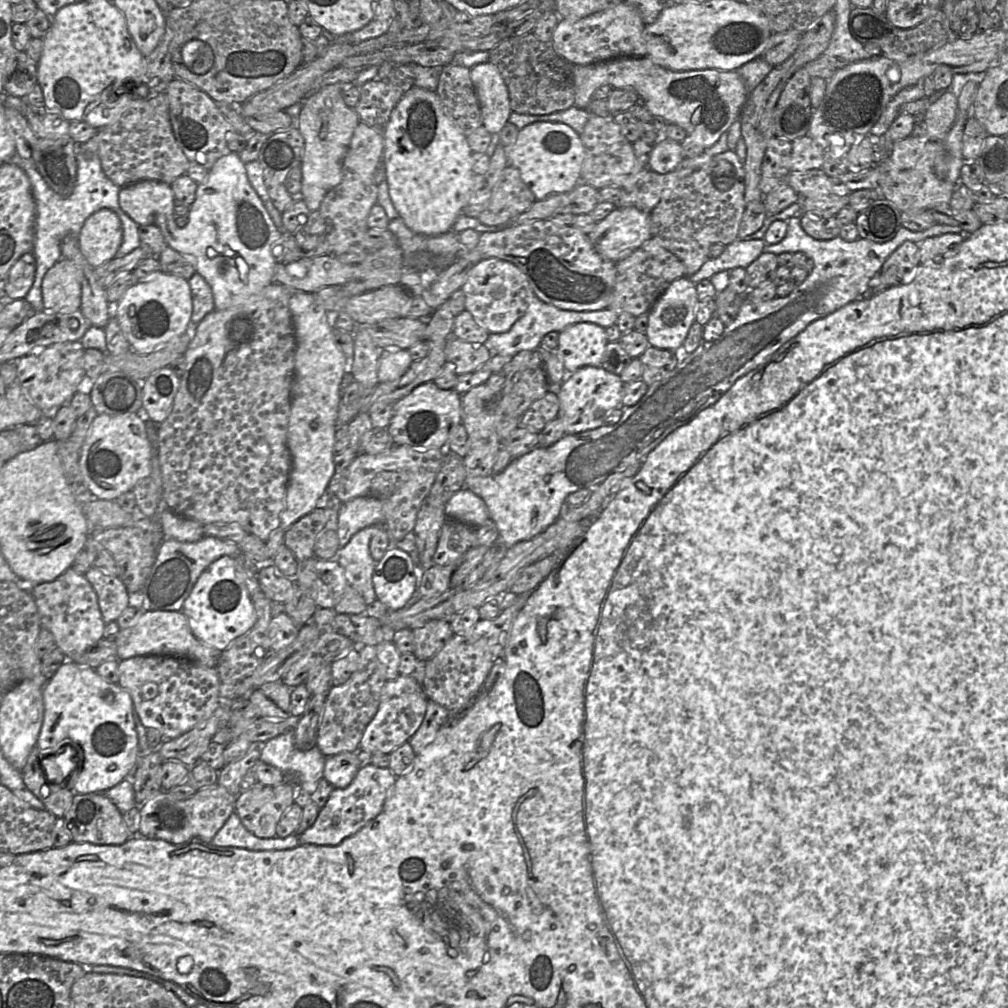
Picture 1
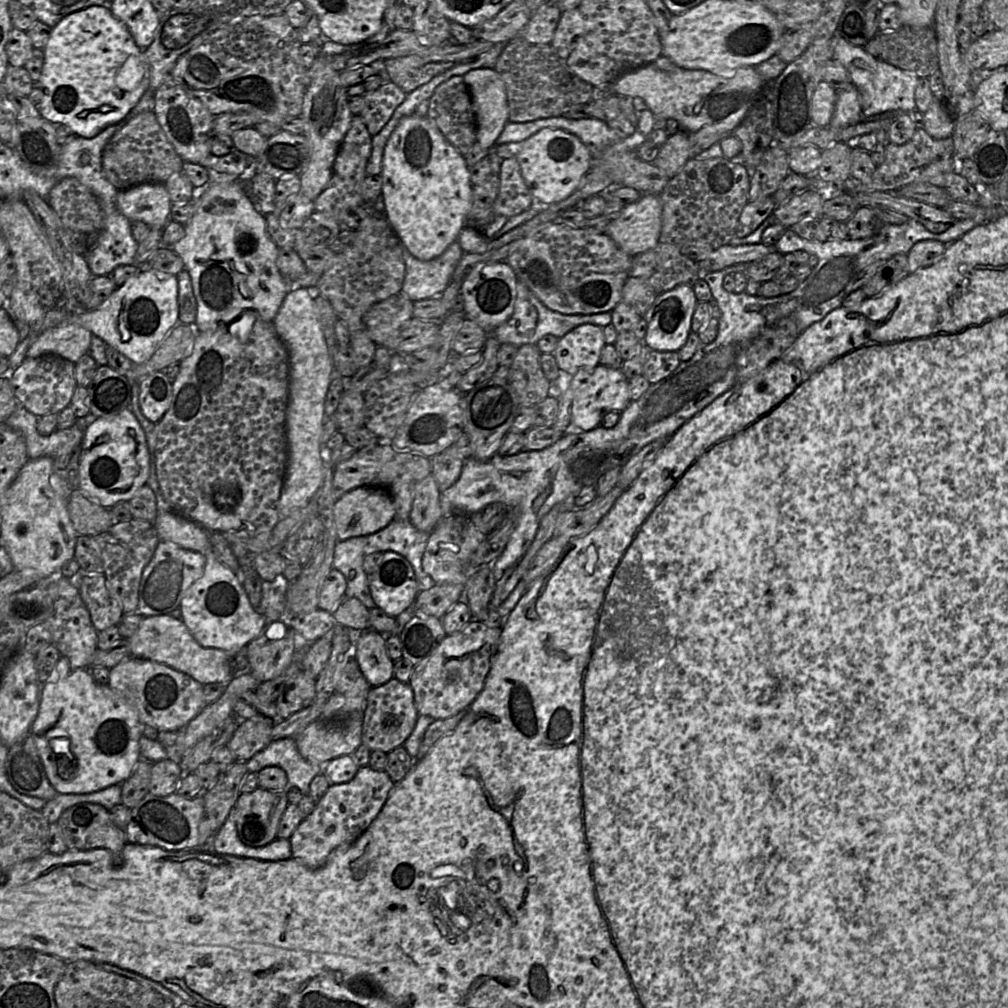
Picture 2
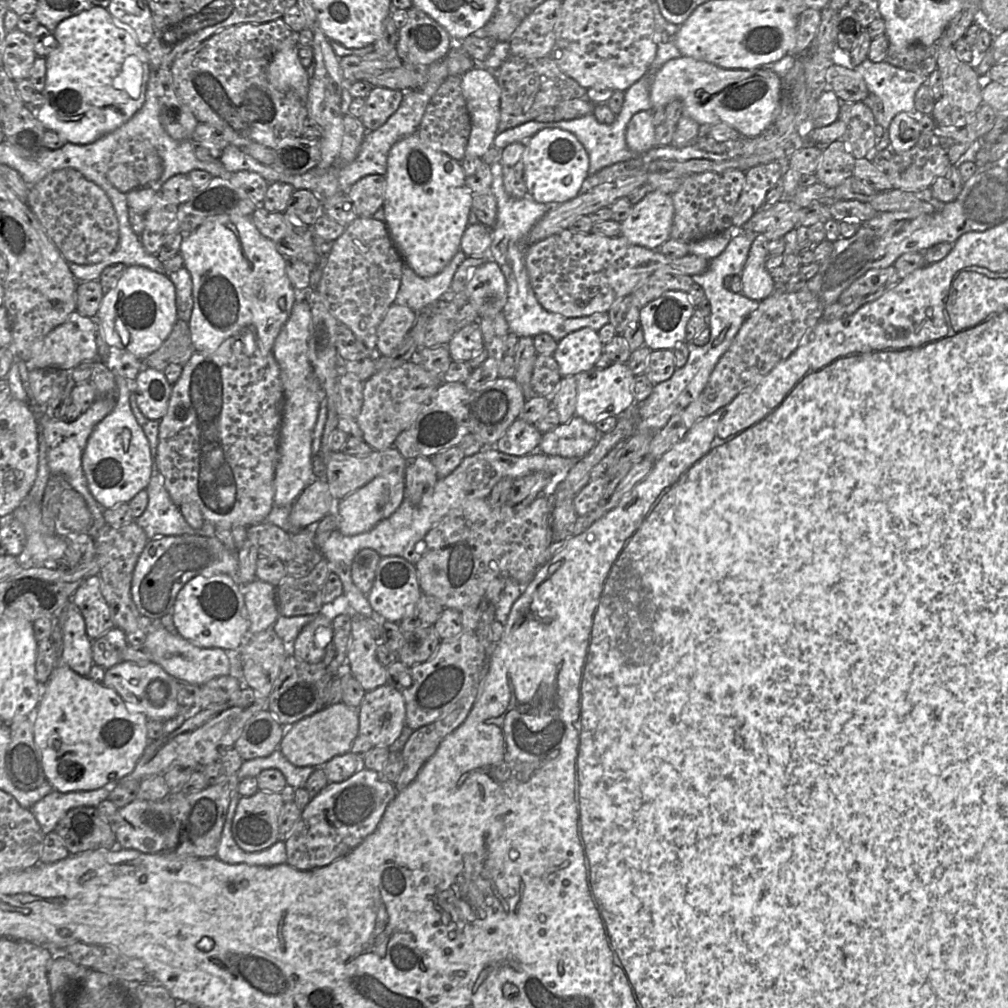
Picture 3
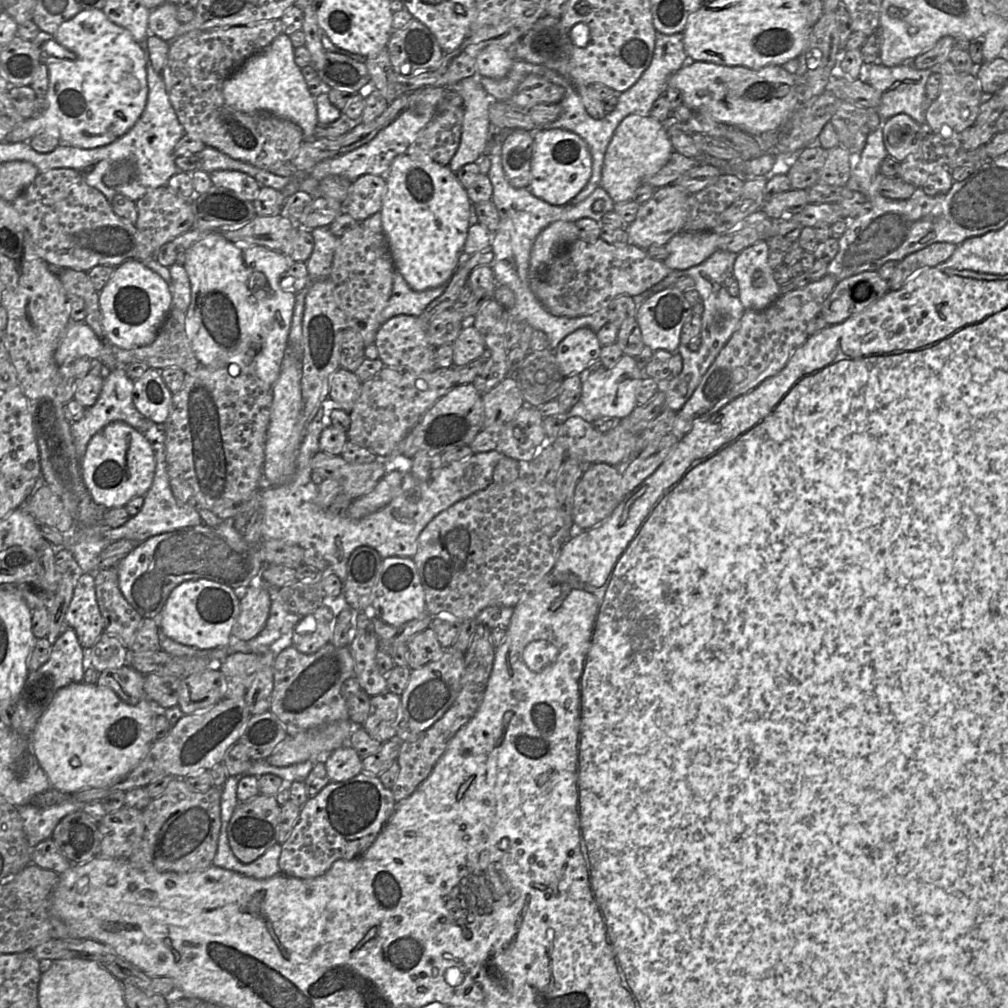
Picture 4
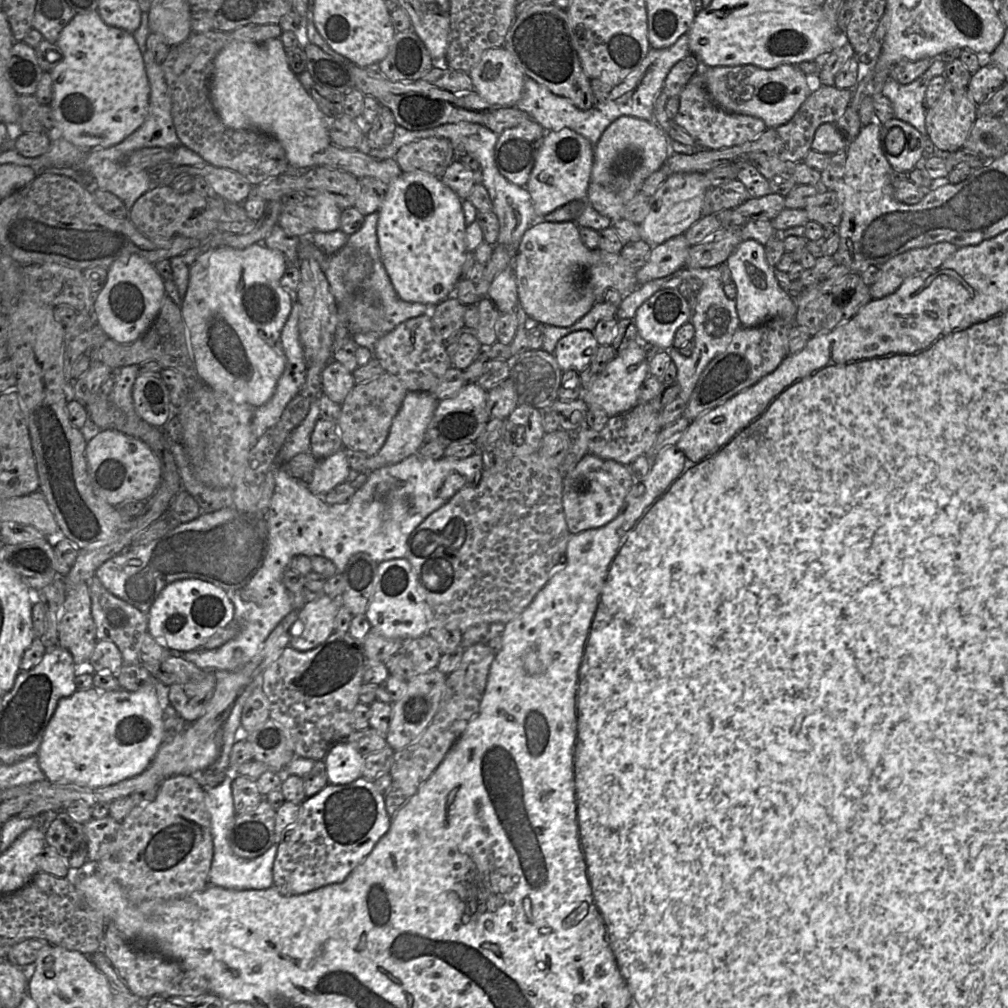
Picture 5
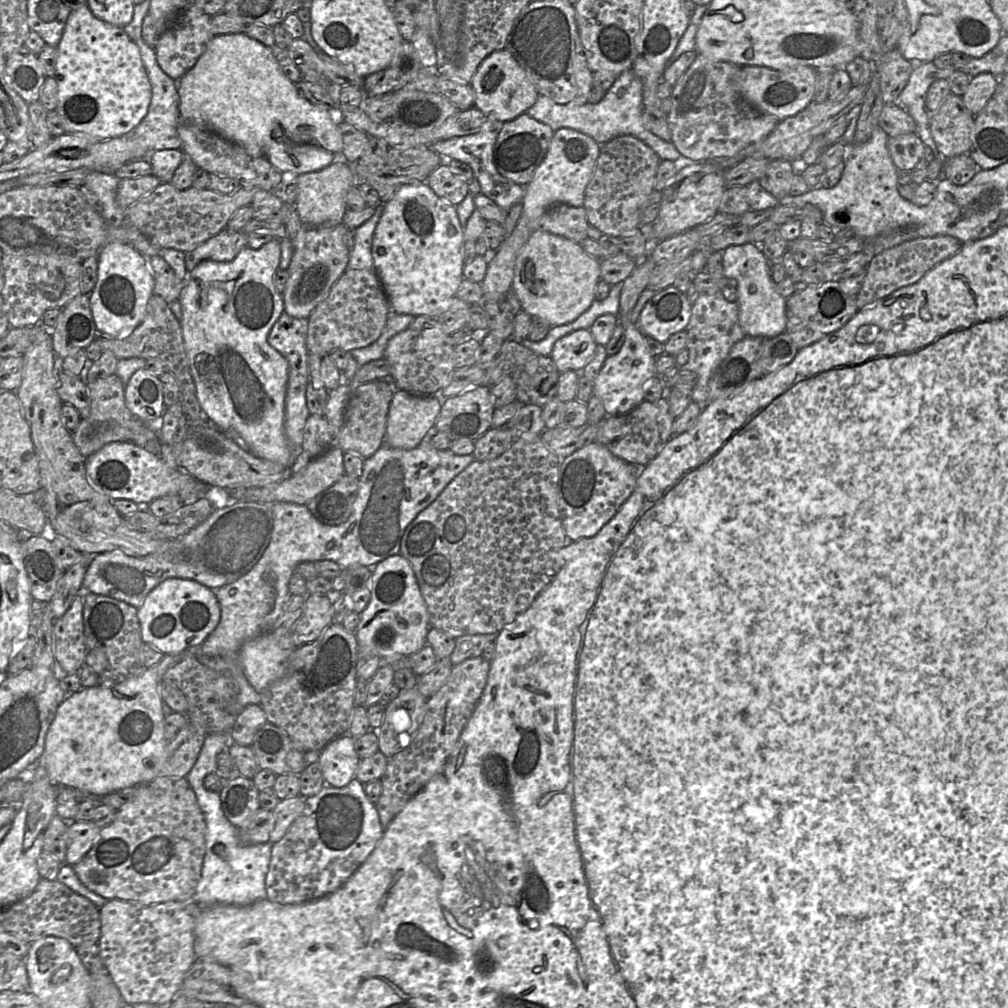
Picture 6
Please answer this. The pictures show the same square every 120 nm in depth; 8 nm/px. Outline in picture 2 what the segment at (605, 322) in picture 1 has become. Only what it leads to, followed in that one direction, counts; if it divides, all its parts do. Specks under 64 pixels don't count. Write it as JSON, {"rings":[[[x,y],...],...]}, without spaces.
{"rings":[[[521,280],[517,281],[517,298],[512,316],[494,329],[493,335],[500,344],[513,344],[520,347],[524,344],[536,344],[545,335],[563,337],[569,331],[583,324],[593,324],[601,328],[611,324],[611,312],[591,315],[566,315],[547,308]]]}

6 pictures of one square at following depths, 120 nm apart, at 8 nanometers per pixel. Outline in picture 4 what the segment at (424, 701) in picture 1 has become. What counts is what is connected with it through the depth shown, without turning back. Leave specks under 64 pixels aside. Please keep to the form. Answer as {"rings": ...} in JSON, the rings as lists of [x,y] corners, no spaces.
{"rings":[[[389,691],[370,699],[369,715],[363,725],[368,734],[381,743],[396,737],[401,699]]]}

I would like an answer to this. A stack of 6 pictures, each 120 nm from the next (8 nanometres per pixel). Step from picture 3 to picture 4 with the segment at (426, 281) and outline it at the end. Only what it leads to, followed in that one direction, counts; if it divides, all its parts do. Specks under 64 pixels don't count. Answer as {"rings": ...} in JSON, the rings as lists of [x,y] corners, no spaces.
{"rings":[[[395,270],[392,295],[380,314],[380,325],[401,314],[419,317],[426,307],[445,291],[446,287],[447,284],[443,284],[424,291],[415,291],[410,288],[403,276]]]}

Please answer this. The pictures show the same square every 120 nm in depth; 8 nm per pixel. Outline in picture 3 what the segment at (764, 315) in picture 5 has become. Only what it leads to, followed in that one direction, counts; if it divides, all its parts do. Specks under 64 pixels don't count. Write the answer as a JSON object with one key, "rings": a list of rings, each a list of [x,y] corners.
{"rings":[[[758,235],[751,245],[748,258],[741,272],[742,294],[760,302],[773,293],[774,281],[766,268],[768,238]]]}

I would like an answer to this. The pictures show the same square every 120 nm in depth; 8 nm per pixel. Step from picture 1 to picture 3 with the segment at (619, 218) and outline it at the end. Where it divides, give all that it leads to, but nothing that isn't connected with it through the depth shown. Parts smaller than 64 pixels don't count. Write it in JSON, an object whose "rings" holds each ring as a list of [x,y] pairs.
{"rings":[[[650,191],[632,206],[628,217],[620,223],[621,236],[631,244],[659,250],[670,238],[674,218],[671,195]]]}

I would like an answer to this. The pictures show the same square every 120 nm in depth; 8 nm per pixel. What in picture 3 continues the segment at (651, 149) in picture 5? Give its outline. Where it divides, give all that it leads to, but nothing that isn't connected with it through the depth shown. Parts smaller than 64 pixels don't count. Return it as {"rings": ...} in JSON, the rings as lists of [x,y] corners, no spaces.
{"rings":[[[647,111],[633,115],[626,128],[626,144],[637,155],[643,155],[655,146],[655,128]]]}

